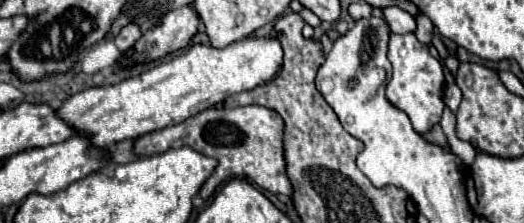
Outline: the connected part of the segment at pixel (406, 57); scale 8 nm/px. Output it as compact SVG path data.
M393 34L389 36L389 48L387 48L387 58L393 64L395 76L391 76L391 80L387 82L387 100L403 110L409 120L411 126L417 134L427 134L439 120L441 120L441 112L445 108L443 104L443 84L445 84L445 76L443 76L443 66L441 62L431 56L429 46L421 44L415 34Z

